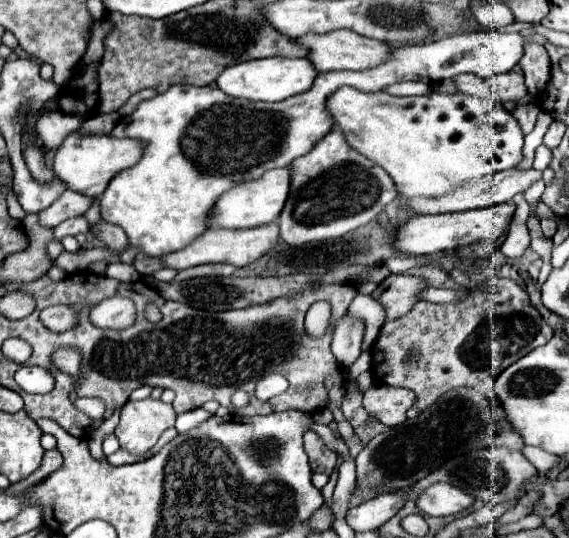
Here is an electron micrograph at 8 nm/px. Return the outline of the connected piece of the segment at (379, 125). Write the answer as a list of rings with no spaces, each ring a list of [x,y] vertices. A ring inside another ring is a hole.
[[[344,86],[330,96],[326,108],[332,114],[336,128],[346,134],[348,144],[374,164],[382,166],[394,180],[398,196],[402,198],[438,198],[450,194],[456,186],[462,186],[468,180],[478,180],[500,170],[516,168],[524,160],[524,132],[520,130],[516,118],[508,110],[504,110],[502,102],[496,102],[490,96],[480,98],[462,92],[430,92],[426,96],[400,98],[388,92],[366,94]]]

